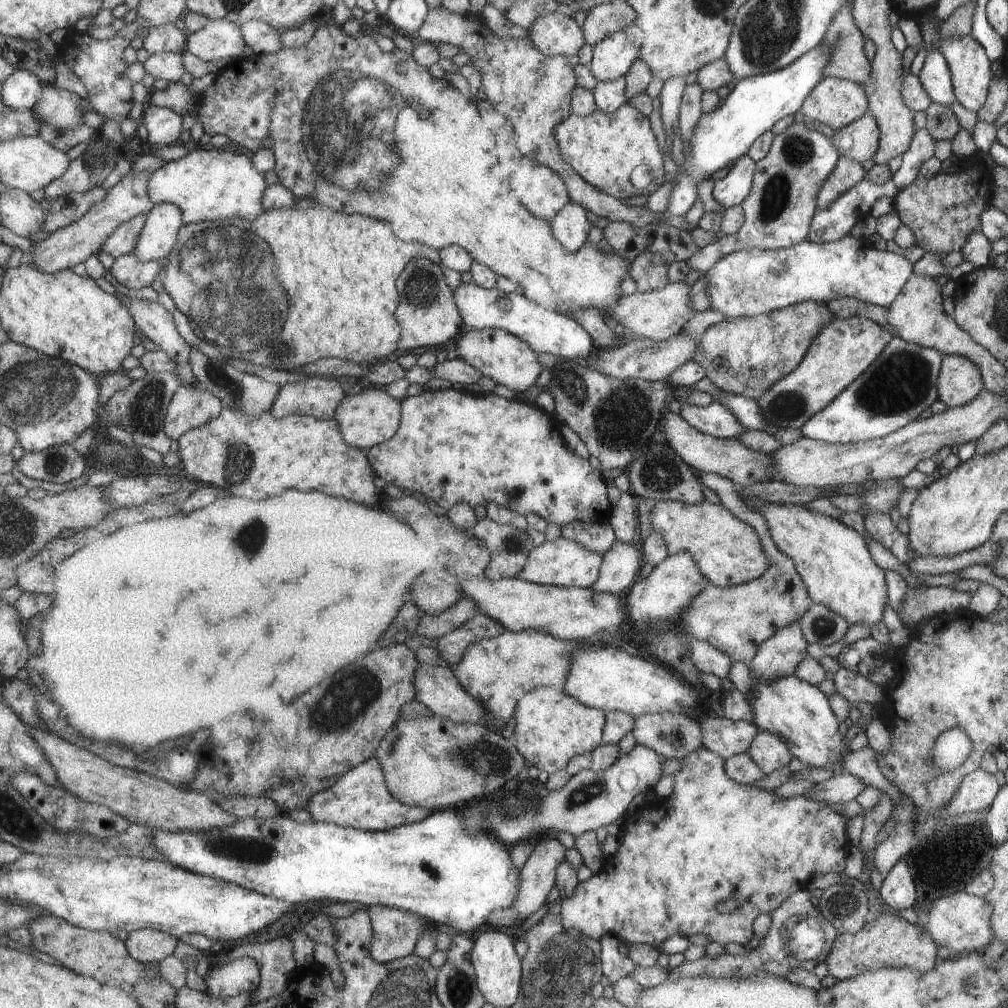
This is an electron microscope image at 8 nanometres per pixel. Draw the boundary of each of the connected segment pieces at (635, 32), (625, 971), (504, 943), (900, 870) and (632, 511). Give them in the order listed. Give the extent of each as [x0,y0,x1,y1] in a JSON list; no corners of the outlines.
[[589,22,645,81],[599,933,638,985],[470,930,521,1007],[879,858,918,912],[610,491,640,543]]

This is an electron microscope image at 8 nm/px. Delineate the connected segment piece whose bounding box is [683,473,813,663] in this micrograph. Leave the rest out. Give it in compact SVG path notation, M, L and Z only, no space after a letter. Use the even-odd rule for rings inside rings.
M716 473L698 474L701 482L710 490L714 490L725 507L729 507L739 519L749 523L757 531L761 537L761 544L768 553L771 566L761 577L741 585L717 587L710 583L704 593L689 606L688 613L684 616L683 630L688 631L690 637L710 643L718 650L724 651L732 660L749 663L766 639L806 614L813 604L812 598L803 578L798 574L793 558L786 556L778 548L770 534L766 519L742 500L733 482Z

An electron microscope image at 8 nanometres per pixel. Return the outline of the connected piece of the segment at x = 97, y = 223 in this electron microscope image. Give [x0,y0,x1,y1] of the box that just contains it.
[27,170,155,274]

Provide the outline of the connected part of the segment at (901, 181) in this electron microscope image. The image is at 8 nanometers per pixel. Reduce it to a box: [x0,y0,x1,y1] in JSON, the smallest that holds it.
[891,127,937,191]

